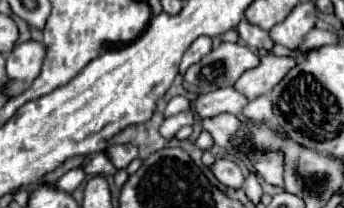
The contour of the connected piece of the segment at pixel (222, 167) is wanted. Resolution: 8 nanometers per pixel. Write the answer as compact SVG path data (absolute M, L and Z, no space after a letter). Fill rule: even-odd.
M218 159L218 161L214 161L214 165L210 169L212 169L214 177L230 189L240 189L244 185L244 173L240 171L238 163L234 163L230 159Z

